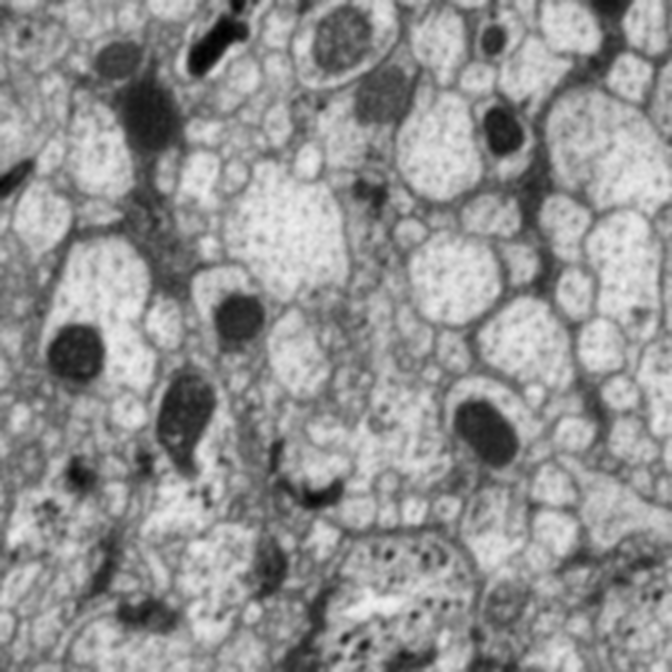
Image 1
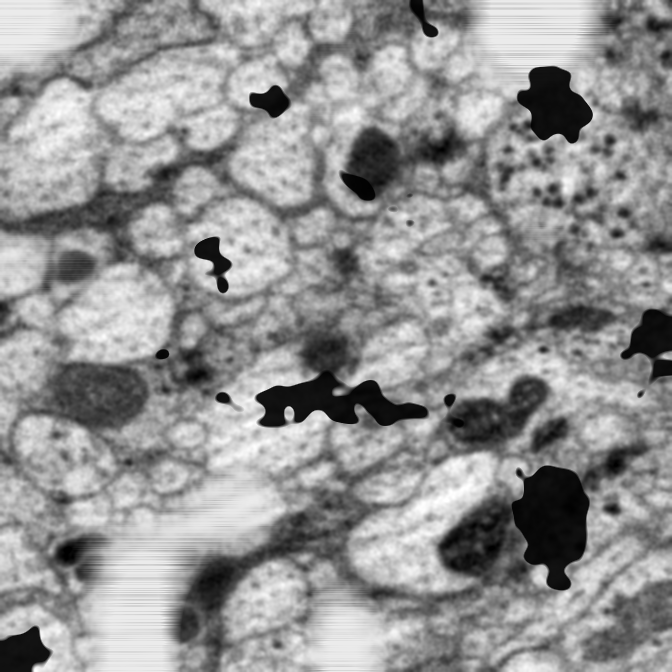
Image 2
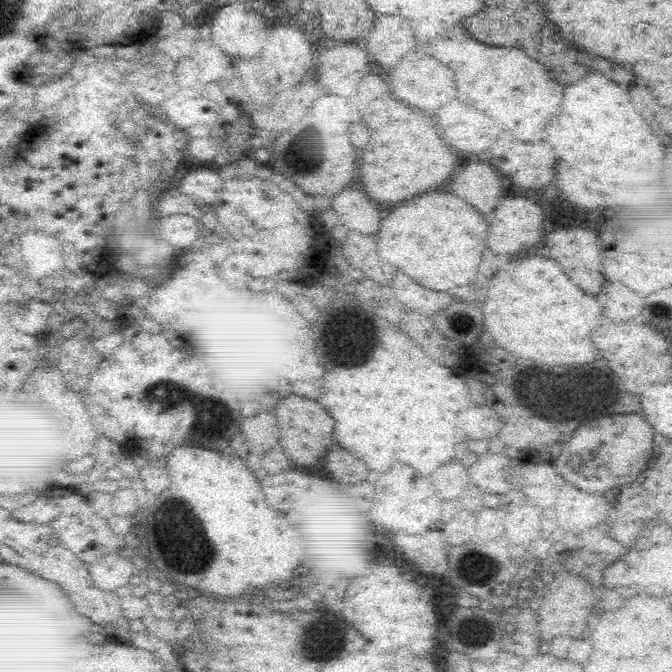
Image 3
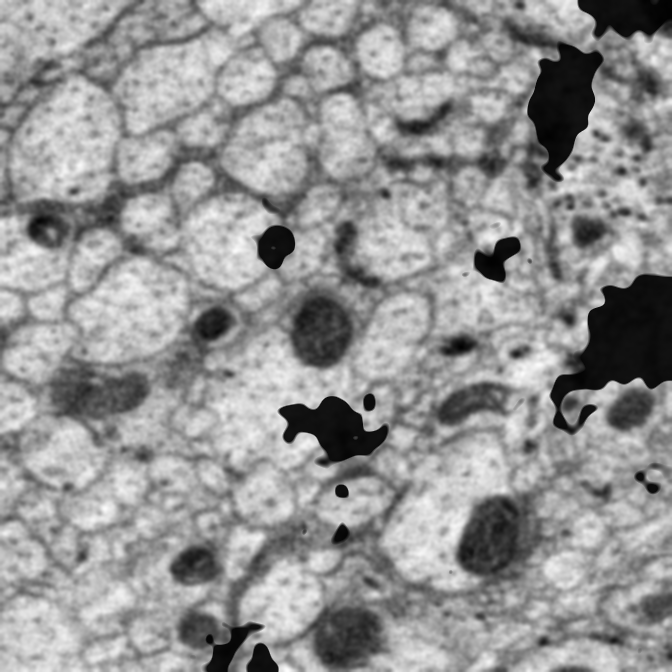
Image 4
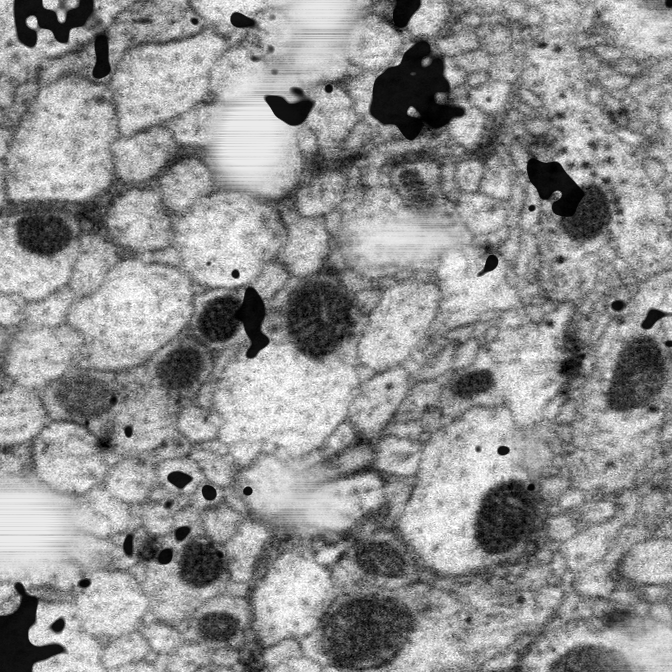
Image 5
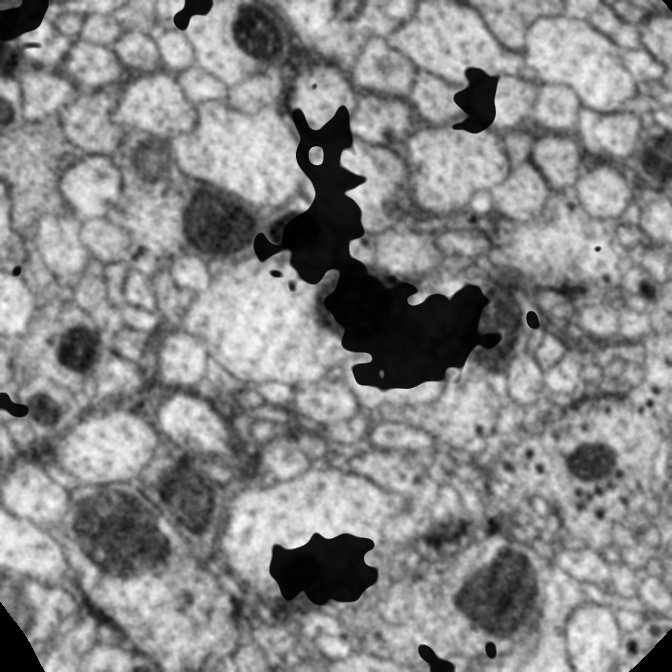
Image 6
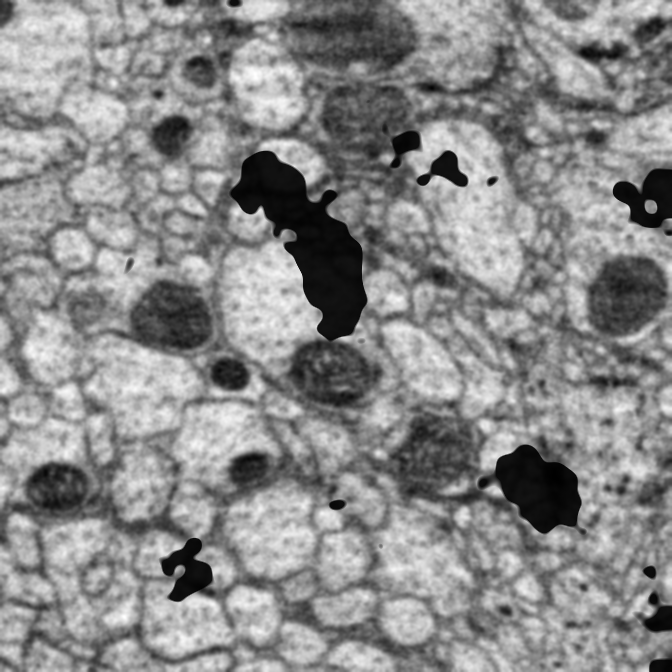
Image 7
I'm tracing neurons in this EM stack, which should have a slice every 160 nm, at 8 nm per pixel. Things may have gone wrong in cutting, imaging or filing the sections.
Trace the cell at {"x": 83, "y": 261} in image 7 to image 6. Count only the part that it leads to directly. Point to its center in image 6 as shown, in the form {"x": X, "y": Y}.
{"x": 90, "y": 187}

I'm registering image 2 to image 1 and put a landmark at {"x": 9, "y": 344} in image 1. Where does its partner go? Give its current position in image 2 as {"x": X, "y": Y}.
{"x": 474, "y": 623}

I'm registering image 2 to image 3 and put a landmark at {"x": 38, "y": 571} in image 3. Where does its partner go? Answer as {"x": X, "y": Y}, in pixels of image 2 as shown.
{"x": 631, "y": 567}

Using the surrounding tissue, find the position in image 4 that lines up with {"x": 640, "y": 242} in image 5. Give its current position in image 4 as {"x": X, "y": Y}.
{"x": 644, "y": 255}

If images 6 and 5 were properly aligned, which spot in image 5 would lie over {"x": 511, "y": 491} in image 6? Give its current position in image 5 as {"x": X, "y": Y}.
{"x": 564, "y": 285}

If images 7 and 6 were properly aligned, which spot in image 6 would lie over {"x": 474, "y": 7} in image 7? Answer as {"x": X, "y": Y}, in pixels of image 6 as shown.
{"x": 180, "y": 647}

